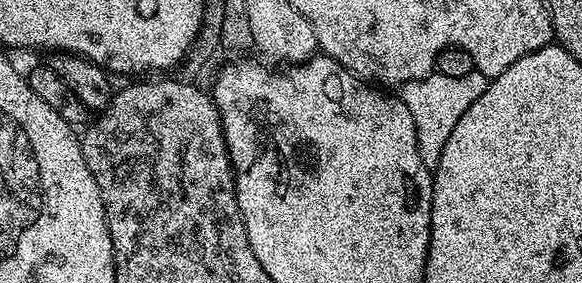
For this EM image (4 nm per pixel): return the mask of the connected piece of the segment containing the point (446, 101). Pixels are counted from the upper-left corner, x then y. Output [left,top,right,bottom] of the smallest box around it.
[399,69,489,169]

